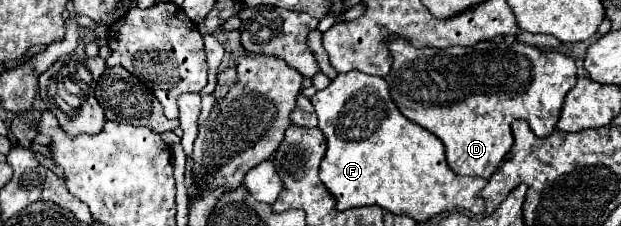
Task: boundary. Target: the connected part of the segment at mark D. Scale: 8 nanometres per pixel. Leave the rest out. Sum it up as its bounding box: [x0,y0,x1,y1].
[385,35,577,179]

